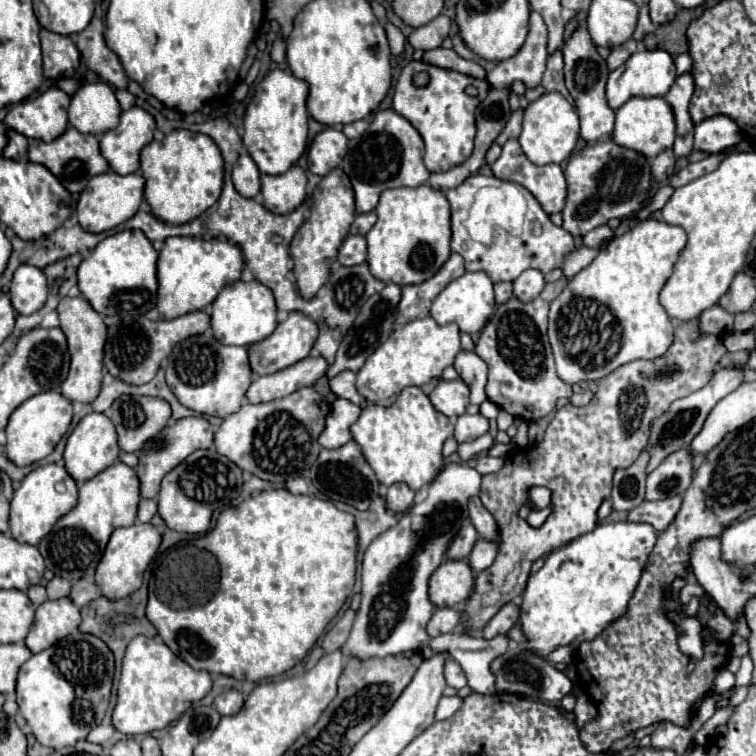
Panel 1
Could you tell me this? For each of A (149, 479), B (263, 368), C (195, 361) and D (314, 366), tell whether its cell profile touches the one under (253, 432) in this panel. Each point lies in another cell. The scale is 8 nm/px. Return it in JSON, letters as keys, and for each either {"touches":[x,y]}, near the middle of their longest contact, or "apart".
{"A":{"touches":[214,436]},"B":"apart","C":{"touches":[235,411]},"D":{"touches":[279,398]}}

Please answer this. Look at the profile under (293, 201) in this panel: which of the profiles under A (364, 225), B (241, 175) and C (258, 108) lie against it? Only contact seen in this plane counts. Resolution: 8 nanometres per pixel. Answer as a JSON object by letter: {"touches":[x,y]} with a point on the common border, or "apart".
{"A":"apart","B":{"touches":[260,185]},"C":{"touches":[279,174]}}

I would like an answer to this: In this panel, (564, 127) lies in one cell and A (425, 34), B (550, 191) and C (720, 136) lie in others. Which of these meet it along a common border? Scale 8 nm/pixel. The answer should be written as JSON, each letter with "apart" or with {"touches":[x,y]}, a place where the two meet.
{"A":"apart","B":{"touches":[533,162]},"C":"apart"}

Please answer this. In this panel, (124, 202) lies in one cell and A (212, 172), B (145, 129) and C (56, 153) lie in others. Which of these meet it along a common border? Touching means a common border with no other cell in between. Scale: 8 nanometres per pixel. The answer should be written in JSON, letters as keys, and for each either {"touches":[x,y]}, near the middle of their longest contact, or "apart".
{"A":{"touches":[144,184]},"B":{"touches":[124,174]},"C":{"touches":[92,178]}}

